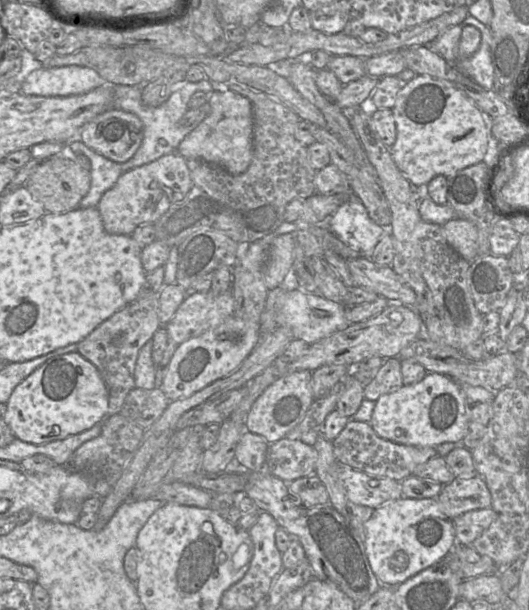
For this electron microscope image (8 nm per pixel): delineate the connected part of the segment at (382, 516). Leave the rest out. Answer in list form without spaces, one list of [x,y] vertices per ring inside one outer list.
[[[401,497],[400,499],[388,502],[383,504],[382,506],[374,509],[373,514],[365,522],[365,538],[364,538],[364,545],[366,555],[369,561],[369,564],[372,568],[372,571],[380,581],[382,585],[396,587],[403,582],[405,582],[410,577],[416,575],[417,573],[421,572],[422,570],[436,564],[440,561],[444,556],[446,556],[451,549],[457,544],[455,530],[453,526],[453,519],[449,519],[439,508],[437,497],[436,498],[425,498],[425,499],[412,499],[412,498],[405,498]]]

